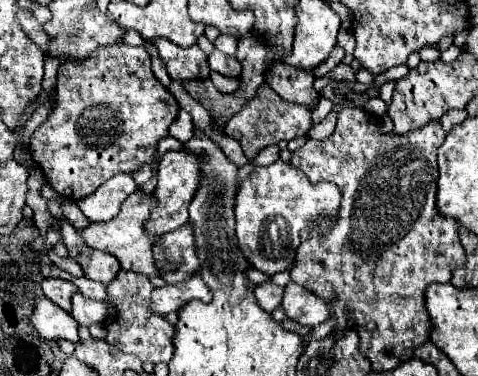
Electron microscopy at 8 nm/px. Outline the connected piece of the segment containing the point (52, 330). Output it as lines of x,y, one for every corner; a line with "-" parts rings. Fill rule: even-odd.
40,298
36,302
34,314
30,316
30,322
38,330
40,338
44,340
70,340
70,342
80,342
78,338
78,322
60,306
54,306
48,298

